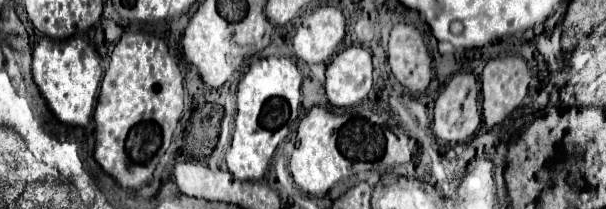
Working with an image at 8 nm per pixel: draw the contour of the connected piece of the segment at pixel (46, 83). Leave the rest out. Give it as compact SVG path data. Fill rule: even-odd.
M44 36L32 52L32 74L42 96L46 98L48 106L60 122L70 126L86 126L92 120L98 88L103 77L100 56L92 44L84 42L78 36L64 40L52 40Z

